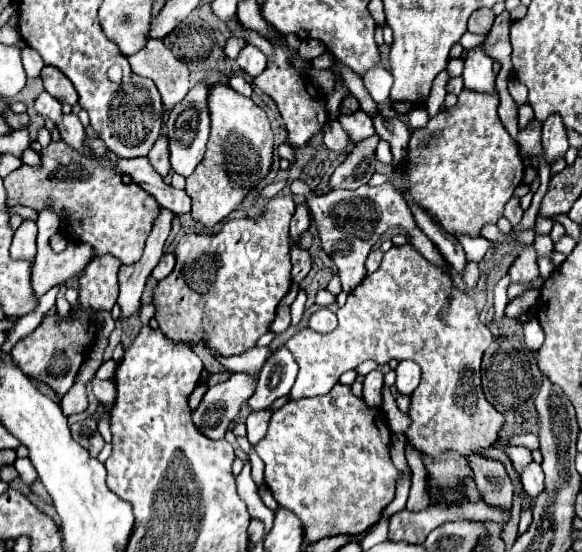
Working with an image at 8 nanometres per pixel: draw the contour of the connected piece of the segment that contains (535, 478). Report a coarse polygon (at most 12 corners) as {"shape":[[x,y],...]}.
{"shape":[[537,462],[521,472],[525,492],[531,498],[545,490]]}

